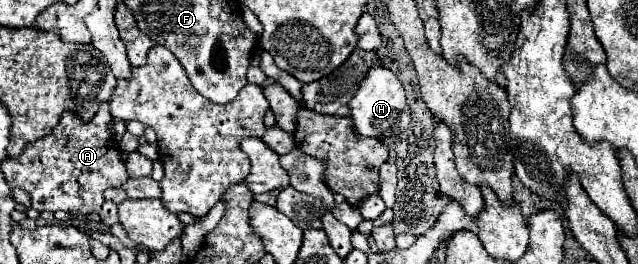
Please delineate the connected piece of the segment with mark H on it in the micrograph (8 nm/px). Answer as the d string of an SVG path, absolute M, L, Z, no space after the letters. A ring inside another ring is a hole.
M373 66L365 78L359 84L357 94L349 102L351 118L355 124L355 130L361 136L371 136L371 138L391 138L397 136L399 132L407 130L411 124L411 112L405 100L405 90L403 84L397 80L397 76L383 68L383 66Z

